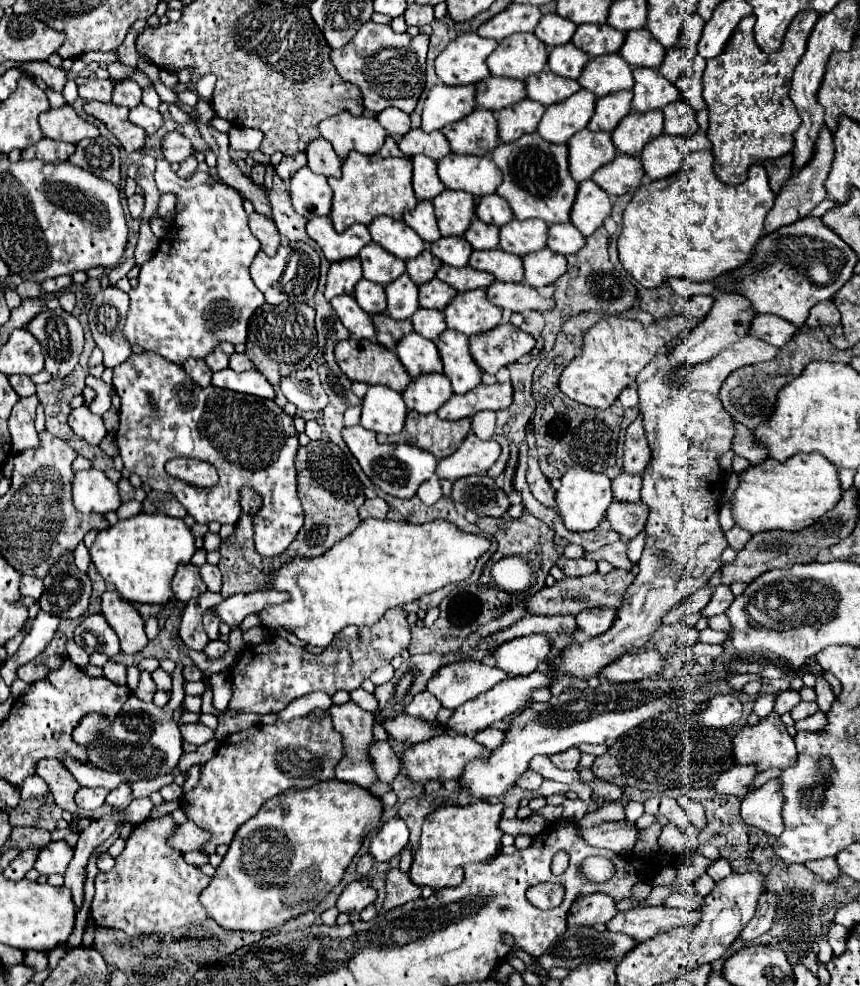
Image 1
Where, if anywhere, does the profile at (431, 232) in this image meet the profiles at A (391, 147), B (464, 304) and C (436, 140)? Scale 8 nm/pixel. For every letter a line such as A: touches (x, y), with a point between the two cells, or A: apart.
A: apart
B: apart
C: apart

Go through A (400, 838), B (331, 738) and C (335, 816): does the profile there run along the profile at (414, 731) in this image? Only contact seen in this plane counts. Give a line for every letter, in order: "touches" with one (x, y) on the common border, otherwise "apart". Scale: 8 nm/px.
A: apart
B: apart
C: apart

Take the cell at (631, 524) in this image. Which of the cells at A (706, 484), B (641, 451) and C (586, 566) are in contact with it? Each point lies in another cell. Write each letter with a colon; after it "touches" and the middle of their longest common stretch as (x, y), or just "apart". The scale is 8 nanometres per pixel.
A: touches (647, 514)
B: apart
C: apart

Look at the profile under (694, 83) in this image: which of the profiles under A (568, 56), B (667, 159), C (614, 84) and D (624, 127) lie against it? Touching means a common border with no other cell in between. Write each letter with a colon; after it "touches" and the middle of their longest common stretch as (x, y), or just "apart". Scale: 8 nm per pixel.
A: apart
B: apart
C: apart
D: apart

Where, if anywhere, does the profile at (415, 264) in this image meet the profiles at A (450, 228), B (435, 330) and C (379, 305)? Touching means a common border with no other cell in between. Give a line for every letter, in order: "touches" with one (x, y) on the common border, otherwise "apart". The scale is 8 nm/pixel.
A: apart
B: apart
C: apart

